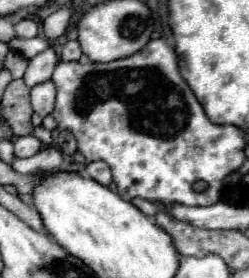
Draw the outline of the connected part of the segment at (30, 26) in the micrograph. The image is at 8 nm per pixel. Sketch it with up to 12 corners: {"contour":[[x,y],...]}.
{"contour":[[32,19],[16,23],[16,35],[30,39],[38,35],[38,25]]}

